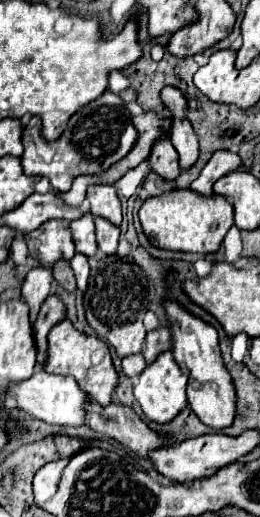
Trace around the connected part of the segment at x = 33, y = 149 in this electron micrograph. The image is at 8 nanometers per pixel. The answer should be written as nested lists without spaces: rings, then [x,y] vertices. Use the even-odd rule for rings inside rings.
[[[106,90],[98,100],[90,102],[80,112],[76,112],[68,120],[62,136],[54,142],[44,140],[42,122],[40,122],[40,118],[34,116],[22,134],[24,154],[20,160],[22,160],[22,168],[26,174],[44,176],[50,180],[50,184],[56,192],[68,192],[72,186],[72,180],[76,176],[108,170],[112,164],[122,160],[132,150],[136,138],[138,138],[138,132],[132,124],[130,112],[126,110],[122,98],[118,94]]]

